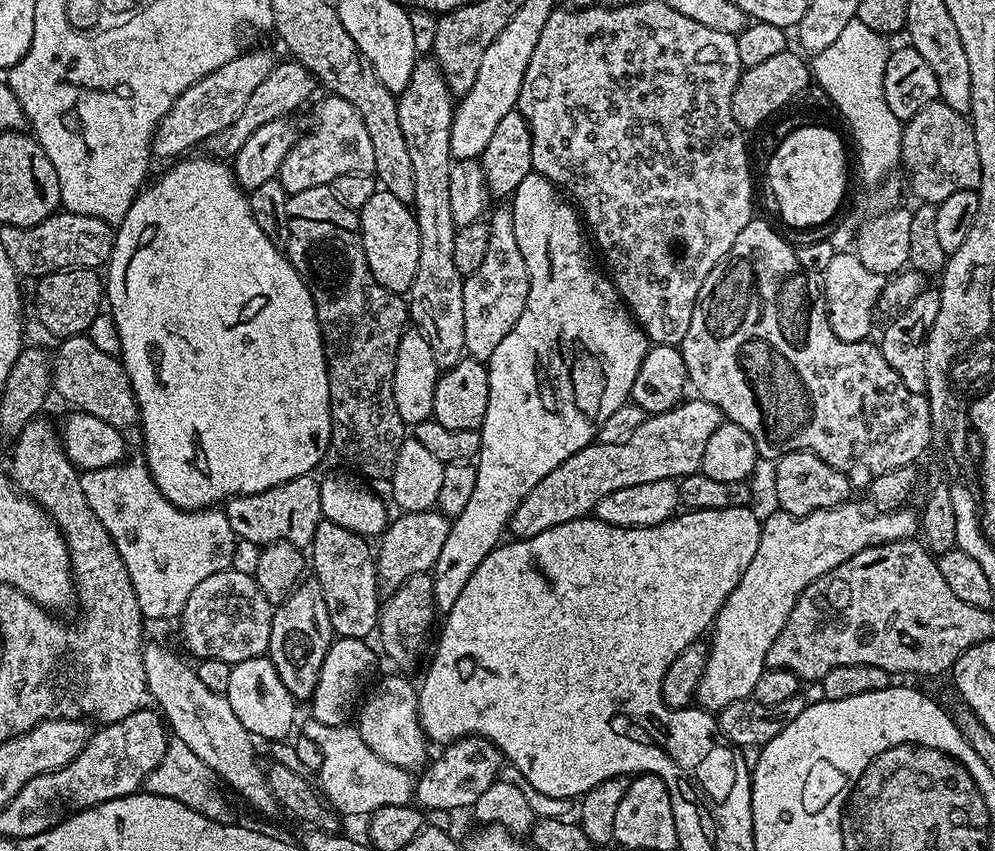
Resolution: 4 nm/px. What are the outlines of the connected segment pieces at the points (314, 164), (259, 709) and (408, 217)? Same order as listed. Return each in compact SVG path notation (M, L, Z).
M328 94L325 100L315 101L316 109L312 112L312 125L304 137L297 139L292 148L282 158L280 167L280 185L291 194L330 186L334 178L342 174L355 172L375 173L374 146L370 142L370 133L366 130L366 122L362 122L362 114L350 106L342 98Z
M267 656L246 659L233 665L225 696L238 722L245 726L249 735L264 738L266 742L285 741L290 736L298 706L286 686L282 685L272 660Z
M377 190L370 194L366 206L358 209L358 215L362 246L366 250L366 262L370 266L370 274L374 274L374 282L391 292L407 293L414 282L414 274L418 274L420 231L415 211L394 198L394 194Z

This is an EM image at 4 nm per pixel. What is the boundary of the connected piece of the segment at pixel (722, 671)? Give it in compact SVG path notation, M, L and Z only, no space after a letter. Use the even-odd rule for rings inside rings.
M852 503L814 510L814 514L805 516L773 510L768 517L763 517L758 551L712 623L706 670L702 670L702 682L698 682L696 691L695 703L699 707L719 714L730 702L751 697L754 685L764 673L766 654L770 654L774 638L778 638L782 626L786 626L786 618L790 618L790 610L794 610L794 602L798 602L806 586L834 570L834 566L852 560L854 554L862 550L910 540L917 535L918 516L915 511L911 512L911 507L871 512L867 507L859 508Z

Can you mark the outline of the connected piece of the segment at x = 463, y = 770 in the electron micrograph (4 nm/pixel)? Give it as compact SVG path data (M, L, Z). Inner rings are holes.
M464 736L447 745L441 752L444 753L436 761L433 759L427 765L428 772L419 773L420 781L414 787L415 803L424 810L433 808L436 812L452 812L455 808L471 809L498 779L501 775L500 767L505 767L506 764L504 755L481 736Z

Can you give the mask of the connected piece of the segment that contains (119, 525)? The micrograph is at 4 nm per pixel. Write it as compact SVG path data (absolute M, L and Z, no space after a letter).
M108 470L84 472L80 478L82 494L86 494L90 510L98 514L98 522L106 528L126 566L145 621L179 617L194 586L210 574L230 567L242 574L256 574L261 547L238 539L224 511L208 516L212 514L175 508L157 495L144 496L142 485L119 484L112 475Z

